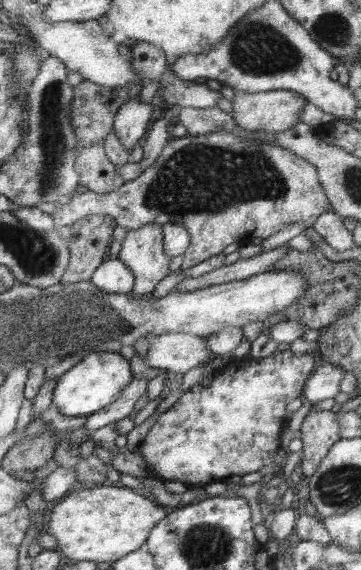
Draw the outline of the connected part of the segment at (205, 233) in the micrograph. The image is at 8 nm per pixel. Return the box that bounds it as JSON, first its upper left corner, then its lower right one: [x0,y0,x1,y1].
[52,131,331,271]

